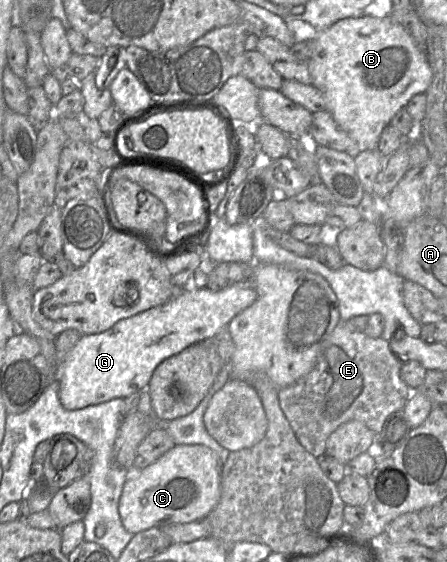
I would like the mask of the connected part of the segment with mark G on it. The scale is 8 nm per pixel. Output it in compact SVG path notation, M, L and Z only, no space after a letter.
M247 282L231 283L218 292L205 287L186 287L161 306L122 319L104 332L82 335L65 358L60 360L59 399L62 406L67 410L78 410L114 398L126 398L147 389L154 370L161 362L197 342L214 337L256 298L256 290Z

